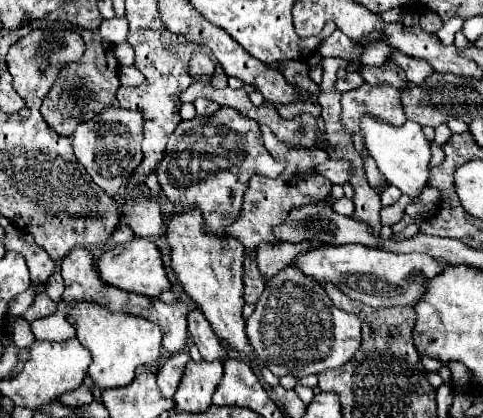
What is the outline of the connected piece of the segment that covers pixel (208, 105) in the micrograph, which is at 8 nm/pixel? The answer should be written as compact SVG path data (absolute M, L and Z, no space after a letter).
M197 98L197 100L195 100L195 108L197 108L197 114L199 114L199 116L211 116L211 114L215 114L221 106L215 104L215 102L211 102L211 100Z

